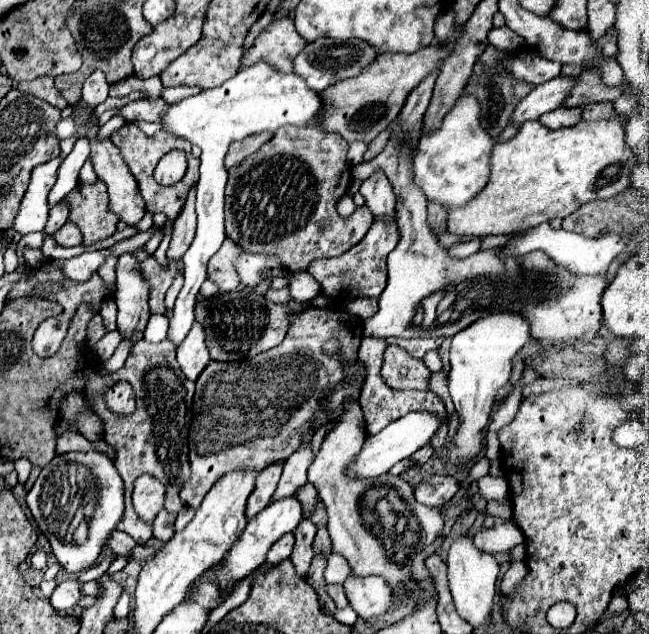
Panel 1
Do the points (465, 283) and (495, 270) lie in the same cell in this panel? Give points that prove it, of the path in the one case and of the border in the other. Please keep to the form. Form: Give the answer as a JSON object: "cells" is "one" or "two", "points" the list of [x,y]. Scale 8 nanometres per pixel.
{"cells":"one","points":[[481,280]]}

